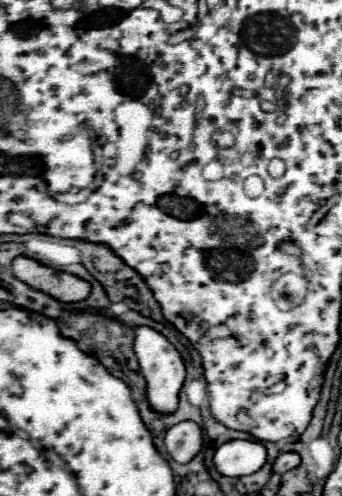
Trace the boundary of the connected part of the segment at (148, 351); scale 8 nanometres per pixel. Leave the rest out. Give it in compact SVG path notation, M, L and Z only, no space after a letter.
M139 326L135 330L133 350L139 360L141 374L147 382L147 400L149 400L151 410L157 414L173 414L177 410L179 390L185 380L185 366L183 366L179 352L173 348L171 342L167 342L167 338L163 334L159 334L157 330L147 328L147 326Z

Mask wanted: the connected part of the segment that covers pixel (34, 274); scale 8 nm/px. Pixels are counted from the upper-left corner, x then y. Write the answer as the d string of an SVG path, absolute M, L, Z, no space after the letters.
M19 256L13 260L13 276L19 278L21 282L25 282L27 286L45 292L49 296L53 296L59 302L81 302L89 296L91 286L73 276L73 274L65 274L53 268L47 268L39 262L35 262L33 258L25 258Z

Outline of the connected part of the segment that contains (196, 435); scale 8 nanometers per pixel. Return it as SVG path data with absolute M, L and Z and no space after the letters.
M181 422L167 430L165 448L169 457L186 464L201 450L201 428L195 422Z

